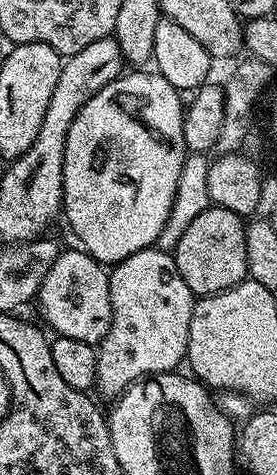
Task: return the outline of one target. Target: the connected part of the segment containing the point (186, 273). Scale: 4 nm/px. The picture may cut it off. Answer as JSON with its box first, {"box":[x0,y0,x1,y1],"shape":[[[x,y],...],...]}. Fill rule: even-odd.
{"box":[172,204,247,296],"shape":[[[213,204],[200,212],[200,216],[192,220],[192,224],[188,224],[188,229],[184,236],[180,236],[172,253],[180,276],[184,276],[184,284],[188,284],[195,296],[218,294],[238,285],[247,277],[246,228],[243,215],[228,212],[228,208]]]}

